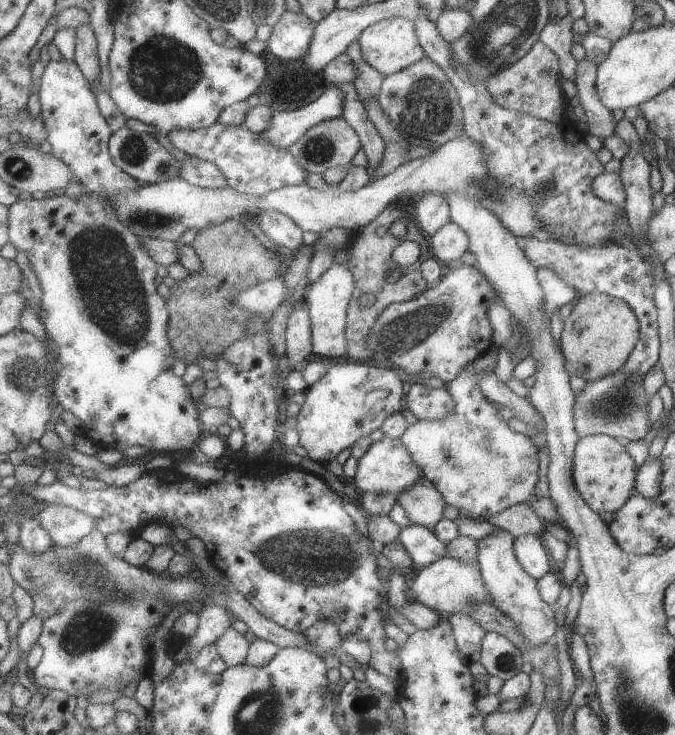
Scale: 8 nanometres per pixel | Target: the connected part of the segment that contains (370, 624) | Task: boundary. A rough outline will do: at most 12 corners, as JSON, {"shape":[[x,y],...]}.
{"shape":[[302,469],[18,484],[106,536],[183,525],[263,616],[403,681],[379,546]]}

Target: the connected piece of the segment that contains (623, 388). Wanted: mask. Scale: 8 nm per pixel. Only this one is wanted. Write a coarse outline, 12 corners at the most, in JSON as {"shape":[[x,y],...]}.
{"shape":[[623,370],[575,398],[580,438],[643,440],[650,396]]}

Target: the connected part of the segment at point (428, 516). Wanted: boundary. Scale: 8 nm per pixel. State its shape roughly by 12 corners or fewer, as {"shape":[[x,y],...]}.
{"shape":[[427,476],[399,496],[414,525],[435,531],[449,503]]}

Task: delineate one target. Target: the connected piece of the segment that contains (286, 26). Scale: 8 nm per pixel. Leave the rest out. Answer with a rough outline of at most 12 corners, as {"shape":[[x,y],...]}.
{"shape":[[287,12],[268,43],[280,59],[303,60],[318,22]]}

